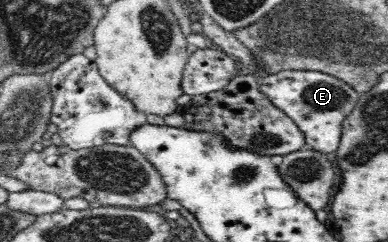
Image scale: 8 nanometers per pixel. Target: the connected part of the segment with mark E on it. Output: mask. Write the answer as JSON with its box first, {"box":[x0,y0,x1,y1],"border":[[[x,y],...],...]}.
{"box":[256,70,358,155],"border":[[[283,70],[258,77],[256,83],[258,91],[302,131],[305,148],[324,155],[338,149],[342,123],[358,102],[358,92],[354,88],[334,76],[314,70]]]}

